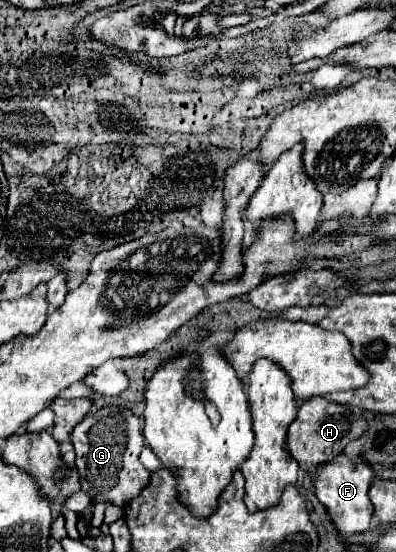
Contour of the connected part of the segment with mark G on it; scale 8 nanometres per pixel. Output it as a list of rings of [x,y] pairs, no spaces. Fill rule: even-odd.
[[[98,410],[86,416],[72,432],[76,450],[76,470],[80,474],[82,492],[96,502],[112,502],[116,506],[128,504],[136,498],[150,480],[150,472],[140,464],[138,456],[144,448],[142,422],[130,410]]]

